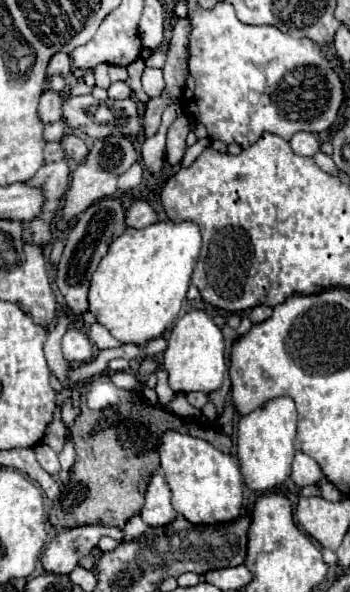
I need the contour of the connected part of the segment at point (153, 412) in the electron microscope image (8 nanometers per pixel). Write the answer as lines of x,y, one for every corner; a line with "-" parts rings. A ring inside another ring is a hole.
120,388
116,392
124,392
116,404
100,412
88,412
88,408
82,408
80,416
70,428
76,462
70,470
68,484
50,510
48,520
54,528
74,528
84,524
124,528
132,516
140,514
148,480
158,468
160,436
166,430
176,430
202,438
224,454
228,454
232,448
230,438
216,428
200,428
190,420
174,416
168,410
164,412
162,408
142,406
142,398
138,396
138,392
128,392

